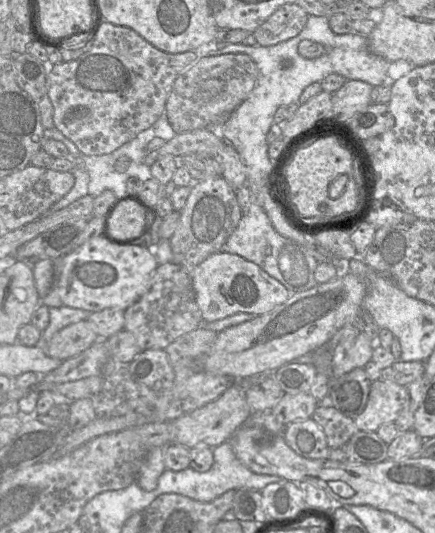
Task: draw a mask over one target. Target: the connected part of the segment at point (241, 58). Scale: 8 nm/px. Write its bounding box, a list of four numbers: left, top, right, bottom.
[165,54,257,134]

